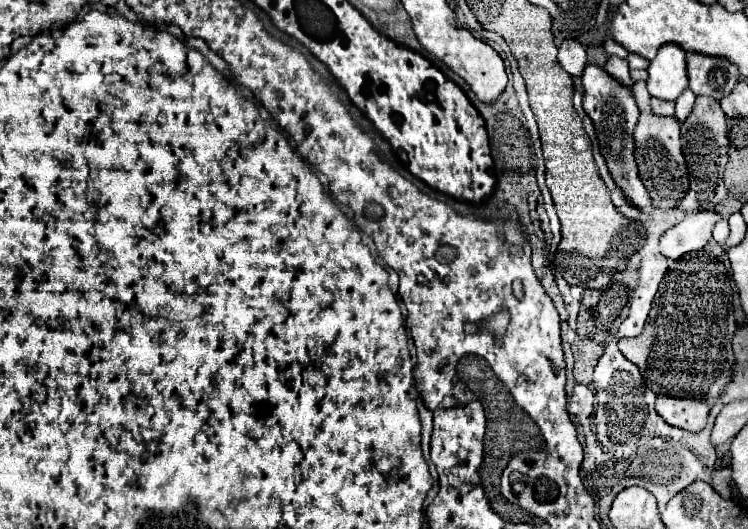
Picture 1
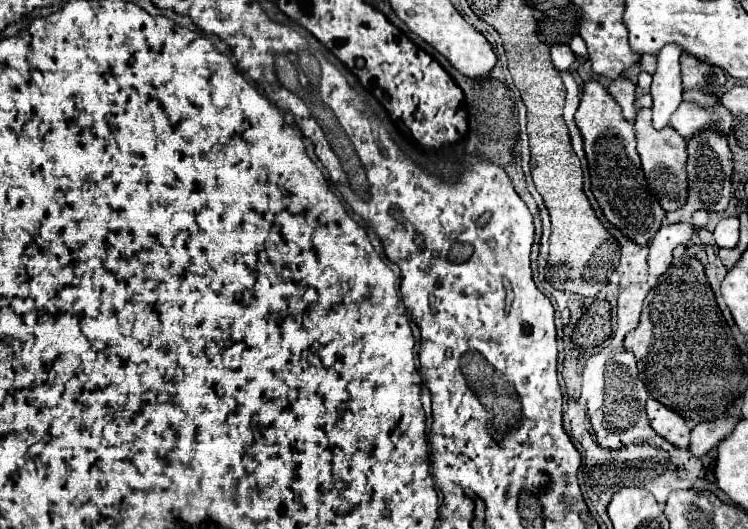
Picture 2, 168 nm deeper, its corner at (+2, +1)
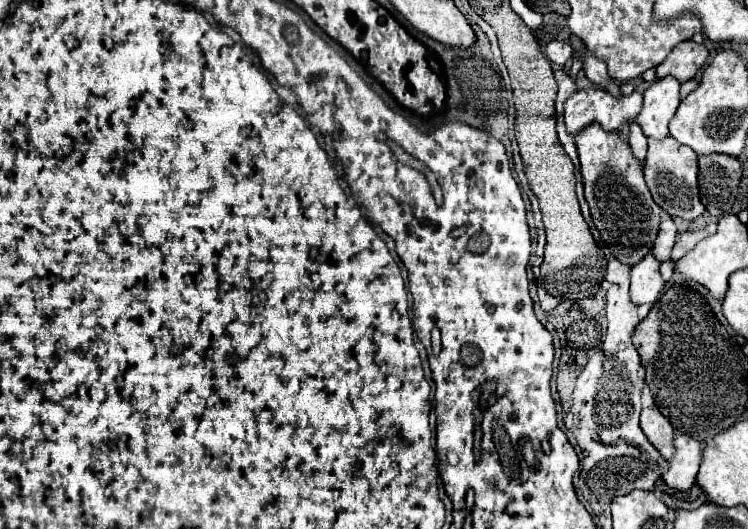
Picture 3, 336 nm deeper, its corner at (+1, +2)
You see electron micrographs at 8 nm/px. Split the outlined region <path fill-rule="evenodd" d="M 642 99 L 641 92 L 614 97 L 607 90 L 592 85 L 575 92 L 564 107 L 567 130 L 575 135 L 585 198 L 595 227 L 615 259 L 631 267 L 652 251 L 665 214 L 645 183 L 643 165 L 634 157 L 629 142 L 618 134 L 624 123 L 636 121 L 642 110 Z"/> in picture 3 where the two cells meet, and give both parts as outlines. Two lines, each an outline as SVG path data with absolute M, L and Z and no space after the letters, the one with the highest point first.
M592 85L588 88L578 90L565 102L564 118L567 130L576 135L587 125L598 122L605 131L618 131L626 122L634 123L638 113L642 110L643 94L633 91L631 94L614 97L607 90Z
M598 122L587 125L576 133L574 141L579 154L586 202L588 202L595 227L600 232L600 238L604 245L609 246L617 261L633 267L652 251L661 219L665 214L663 208L653 200L649 187L645 183L643 165L637 157L634 157L629 142L625 141L618 131L605 131Z

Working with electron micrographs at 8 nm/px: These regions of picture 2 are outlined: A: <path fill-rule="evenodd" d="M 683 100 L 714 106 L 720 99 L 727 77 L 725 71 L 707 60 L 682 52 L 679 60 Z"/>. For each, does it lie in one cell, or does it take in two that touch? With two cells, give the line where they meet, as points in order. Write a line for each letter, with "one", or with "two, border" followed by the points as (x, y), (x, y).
A: two, border (683, 90), (702, 88), (709, 94), (717, 95)

